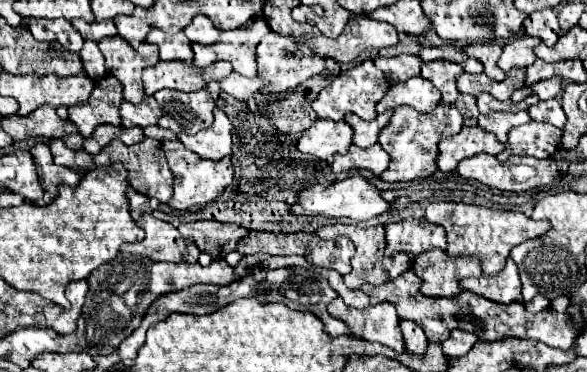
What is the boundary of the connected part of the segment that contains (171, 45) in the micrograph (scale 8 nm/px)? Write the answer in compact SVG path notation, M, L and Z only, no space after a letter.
M153 29L151 33L147 33L145 41L159 47L163 61L171 61L171 59L179 59L179 61L187 61L187 63L193 61L193 51L191 51L191 45L183 31L175 33L175 35L167 35L159 29Z

